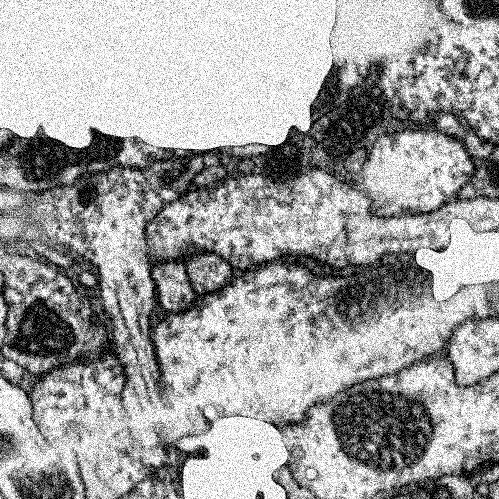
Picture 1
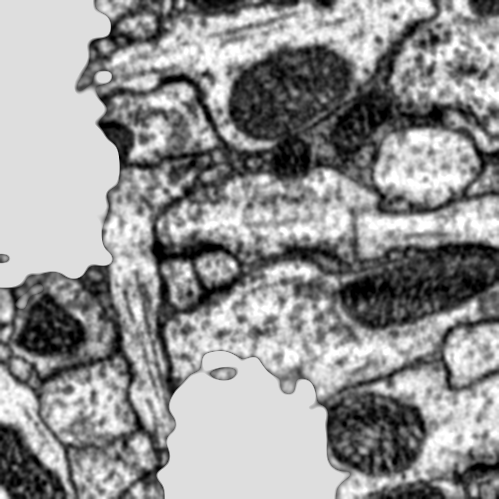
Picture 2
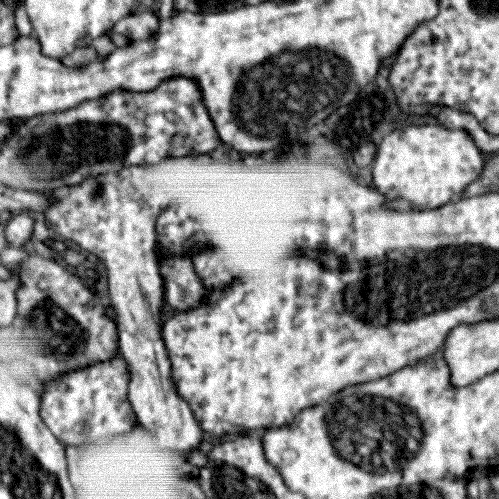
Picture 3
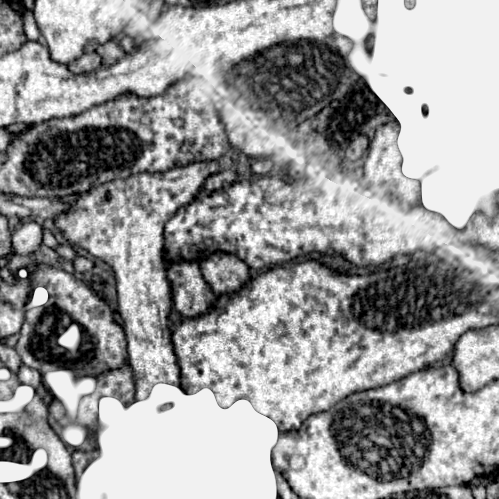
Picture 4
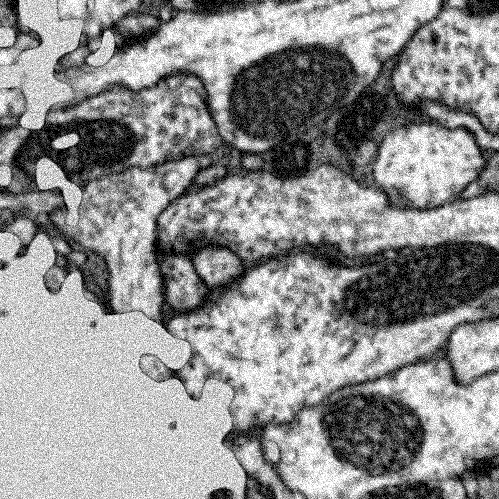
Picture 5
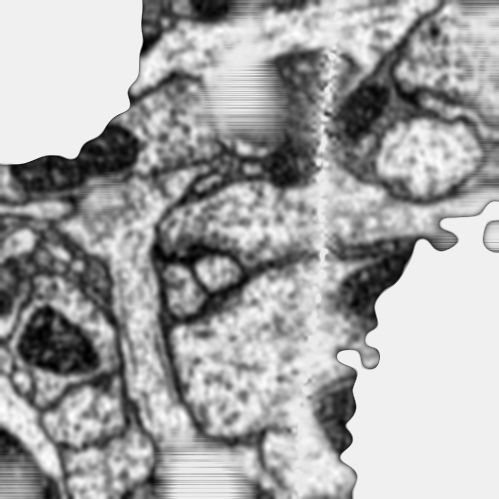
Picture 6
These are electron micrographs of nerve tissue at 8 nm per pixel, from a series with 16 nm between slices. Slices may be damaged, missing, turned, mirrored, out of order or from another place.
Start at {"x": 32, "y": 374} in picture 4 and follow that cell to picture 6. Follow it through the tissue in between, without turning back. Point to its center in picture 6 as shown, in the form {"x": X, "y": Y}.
{"x": 24, "y": 382}

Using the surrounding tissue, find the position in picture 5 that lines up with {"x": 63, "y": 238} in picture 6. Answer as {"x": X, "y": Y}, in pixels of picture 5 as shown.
{"x": 63, "y": 231}

